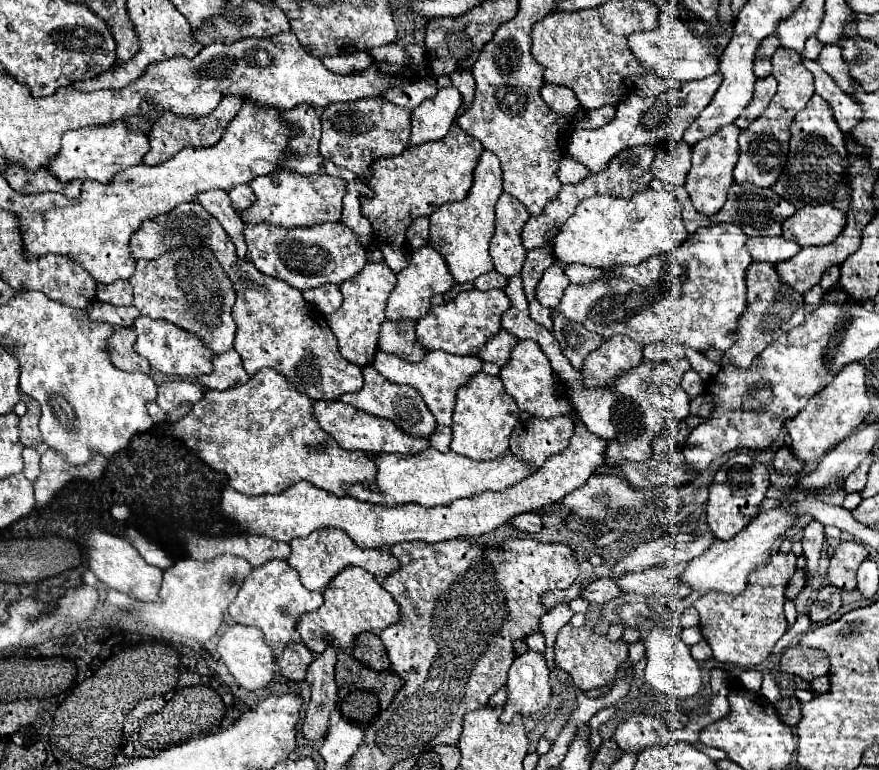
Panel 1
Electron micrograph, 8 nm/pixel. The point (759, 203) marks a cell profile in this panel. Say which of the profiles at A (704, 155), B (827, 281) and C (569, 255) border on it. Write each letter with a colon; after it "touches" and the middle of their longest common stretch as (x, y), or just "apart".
A: touches (719, 209)
B: apart
C: touches (685, 227)

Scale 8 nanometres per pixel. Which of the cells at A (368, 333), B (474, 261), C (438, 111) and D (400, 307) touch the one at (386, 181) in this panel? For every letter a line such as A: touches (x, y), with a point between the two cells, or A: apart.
A: touches (390, 268)
B: touches (467, 191)
C: touches (434, 140)
D: touches (406, 261)

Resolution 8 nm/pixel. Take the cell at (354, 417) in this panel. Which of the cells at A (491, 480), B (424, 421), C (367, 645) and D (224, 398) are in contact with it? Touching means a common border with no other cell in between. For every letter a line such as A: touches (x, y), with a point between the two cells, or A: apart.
A: touches (399, 452)
B: touches (383, 418)
C: apart
D: touches (331, 436)

